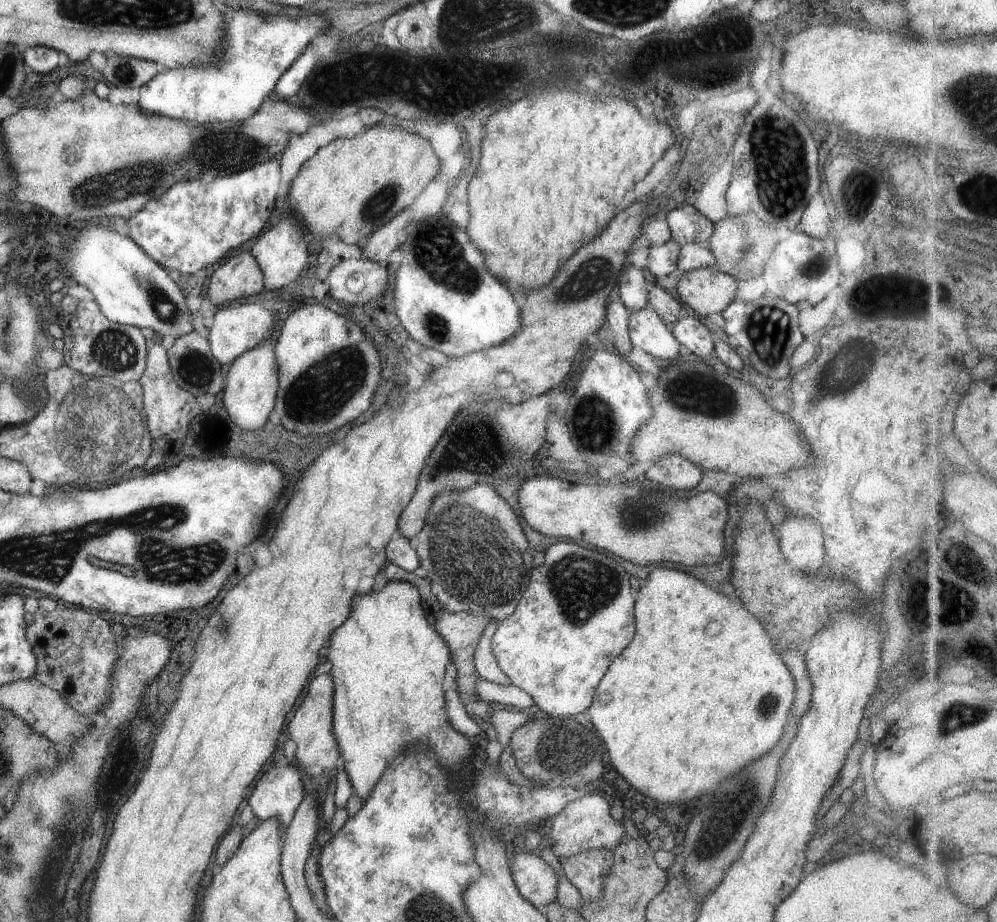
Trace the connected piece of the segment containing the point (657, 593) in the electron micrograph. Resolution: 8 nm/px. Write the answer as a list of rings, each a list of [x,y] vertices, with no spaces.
[[[653,567],[645,578],[645,584],[637,588],[634,602],[634,633],[631,642],[616,656],[607,667],[605,674],[595,687],[591,704],[585,710],[588,719],[601,738],[603,747],[607,750],[609,761],[622,778],[637,792],[643,793],[648,799],[655,802],[687,802],[701,792],[715,790],[717,782],[751,760],[759,758],[765,750],[769,750],[781,736],[783,726],[790,718],[791,704],[794,699],[794,680],[787,665],[773,651],[767,634],[763,632],[761,624],[741,606],[731,602],[727,596],[719,594],[714,586],[707,586],[701,580],[681,570]]]

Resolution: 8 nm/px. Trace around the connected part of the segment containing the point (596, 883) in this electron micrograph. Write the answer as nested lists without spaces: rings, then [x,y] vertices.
[[[587,850],[587,852],[579,852],[575,856],[569,856],[569,858],[561,858],[558,862],[563,869],[566,879],[578,890],[585,902],[599,900],[599,896],[603,892],[603,876],[607,876],[607,872],[609,872],[609,868],[611,868],[611,863],[613,862],[610,850]]]

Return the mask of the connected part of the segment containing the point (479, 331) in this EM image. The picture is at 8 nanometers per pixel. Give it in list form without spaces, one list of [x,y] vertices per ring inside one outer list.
[[[435,214],[435,216],[427,216],[423,220],[417,220],[411,224],[411,230],[407,230],[405,234],[405,240],[401,244],[401,250],[403,250],[403,258],[397,266],[397,272],[395,272],[395,280],[393,280],[393,310],[395,310],[395,316],[399,319],[400,325],[407,332],[407,334],[417,341],[420,345],[427,348],[433,348],[447,357],[461,358],[465,354],[471,354],[471,352],[479,352],[483,348],[491,348],[491,346],[499,346],[503,344],[507,338],[515,336],[515,332],[519,330],[519,307],[513,301],[511,293],[494,277],[492,277],[487,268],[483,264],[483,256],[475,250],[475,247],[468,242],[467,236],[463,236],[463,232],[457,234],[459,238],[455,238],[455,224],[445,216],[445,214]]]

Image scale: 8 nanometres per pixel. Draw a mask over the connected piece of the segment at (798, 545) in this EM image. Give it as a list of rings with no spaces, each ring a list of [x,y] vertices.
[[[799,516],[784,517],[776,530],[781,554],[795,572],[811,576],[823,564],[823,536],[815,520]]]

